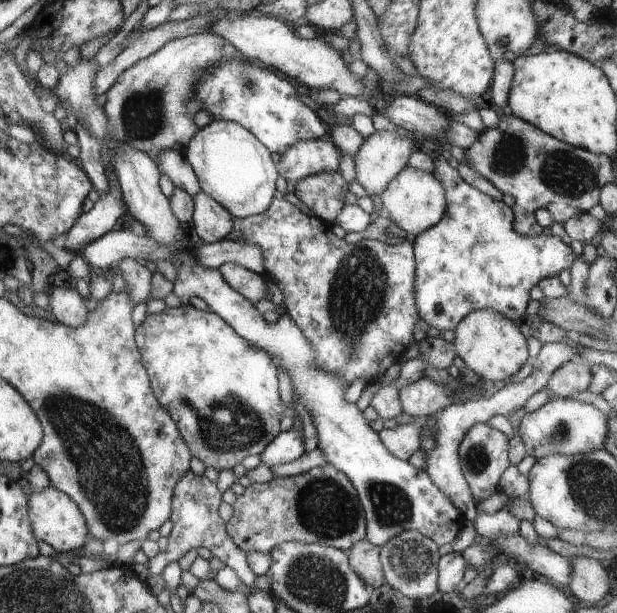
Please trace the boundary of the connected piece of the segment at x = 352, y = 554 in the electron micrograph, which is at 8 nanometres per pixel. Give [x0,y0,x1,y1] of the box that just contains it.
[347,539,385,589]

